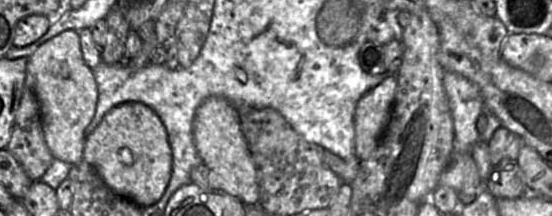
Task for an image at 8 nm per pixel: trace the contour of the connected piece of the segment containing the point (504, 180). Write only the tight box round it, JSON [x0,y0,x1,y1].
[484,160,526,199]

